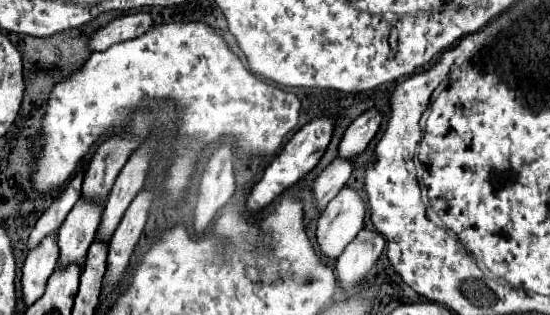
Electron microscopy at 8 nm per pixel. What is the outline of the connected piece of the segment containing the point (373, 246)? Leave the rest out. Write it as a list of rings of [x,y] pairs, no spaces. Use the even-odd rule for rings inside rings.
[[[361,229],[357,237],[345,247],[345,251],[337,259],[337,279],[343,291],[351,291],[365,281],[375,261],[383,253],[385,239],[381,233],[371,229]]]

